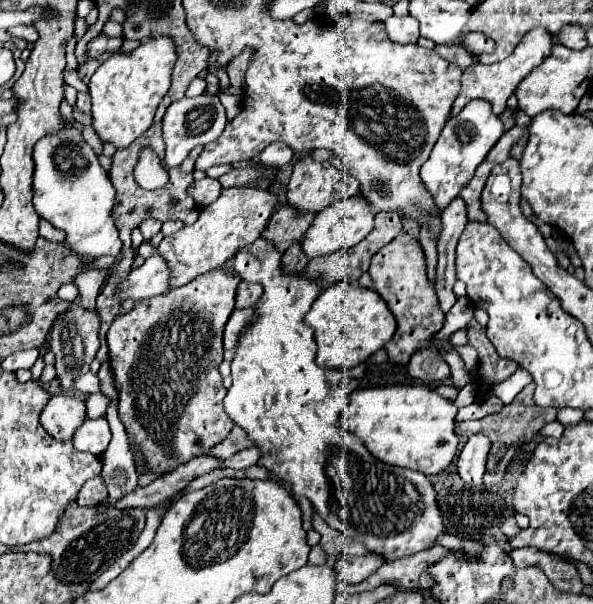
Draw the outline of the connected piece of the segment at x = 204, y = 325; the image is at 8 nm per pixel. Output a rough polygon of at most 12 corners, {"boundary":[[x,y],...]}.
{"boundary":[[240,278],[138,300],[106,334],[148,474],[234,426],[218,364]]}

